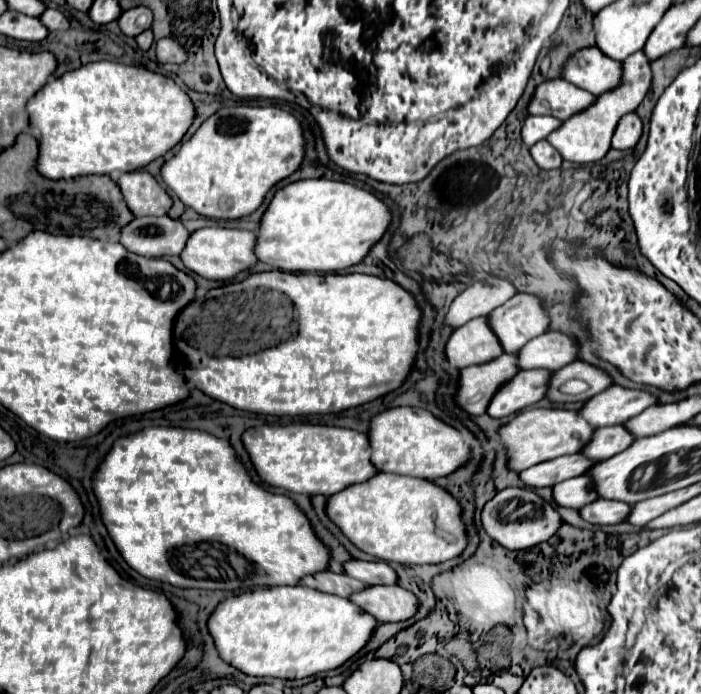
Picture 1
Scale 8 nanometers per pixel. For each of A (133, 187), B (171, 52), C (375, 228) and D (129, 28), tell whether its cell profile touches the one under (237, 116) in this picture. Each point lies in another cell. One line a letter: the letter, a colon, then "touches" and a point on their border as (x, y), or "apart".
A: touches (166, 189)
B: apart
C: touches (271, 194)
D: apart

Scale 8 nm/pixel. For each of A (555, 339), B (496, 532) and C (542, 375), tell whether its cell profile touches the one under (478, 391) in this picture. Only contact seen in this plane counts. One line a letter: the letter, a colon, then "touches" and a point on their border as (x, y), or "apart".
A: touches (517, 361)
B: apart
C: touches (499, 388)

